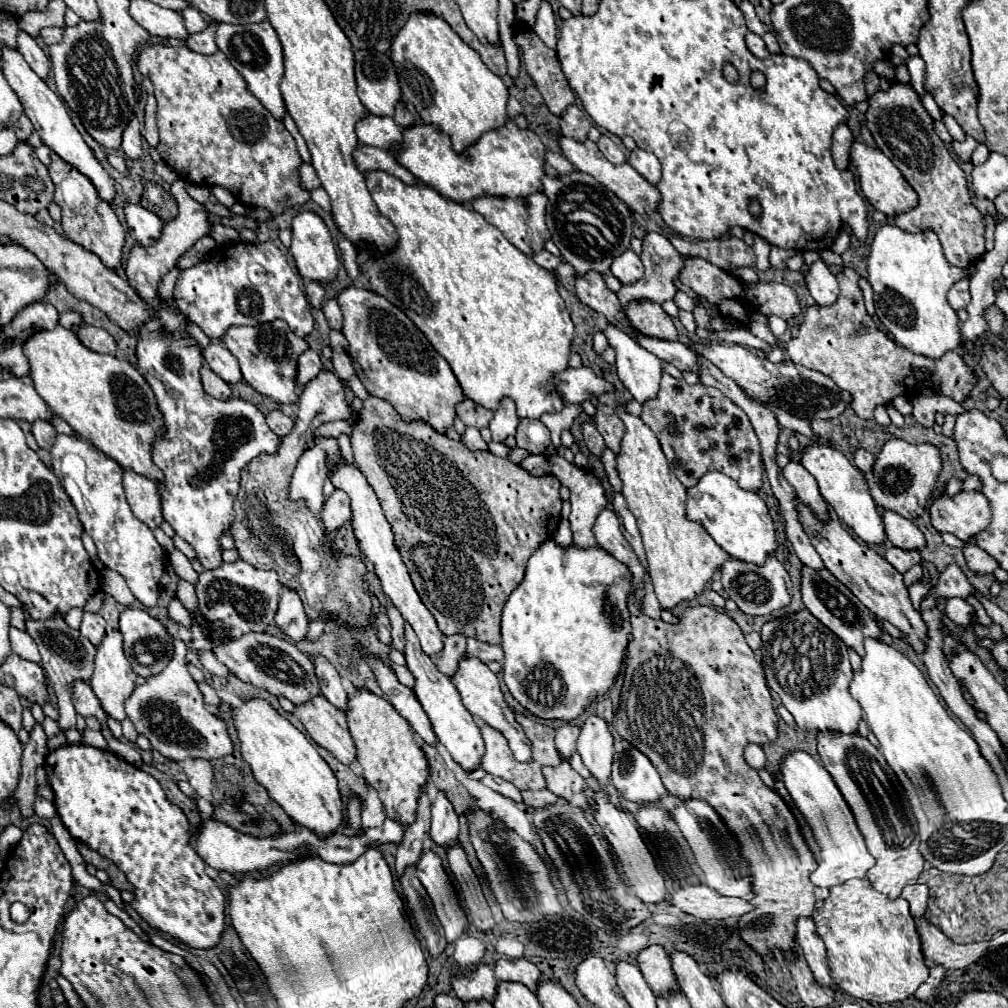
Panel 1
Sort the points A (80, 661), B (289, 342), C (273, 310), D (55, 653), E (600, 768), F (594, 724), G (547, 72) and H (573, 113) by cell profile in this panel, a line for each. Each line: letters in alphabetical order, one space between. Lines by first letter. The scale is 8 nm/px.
A D
B
C
E F
G
H

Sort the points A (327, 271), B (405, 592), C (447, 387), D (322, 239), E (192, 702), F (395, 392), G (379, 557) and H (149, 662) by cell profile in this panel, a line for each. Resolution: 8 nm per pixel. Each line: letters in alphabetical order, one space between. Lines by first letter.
A D
B G
C F
E
H

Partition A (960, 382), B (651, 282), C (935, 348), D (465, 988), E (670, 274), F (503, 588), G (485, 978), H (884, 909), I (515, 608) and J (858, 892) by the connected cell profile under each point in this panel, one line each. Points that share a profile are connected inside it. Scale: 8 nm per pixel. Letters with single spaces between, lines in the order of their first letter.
A
B E
C
D G
F
H J
I

